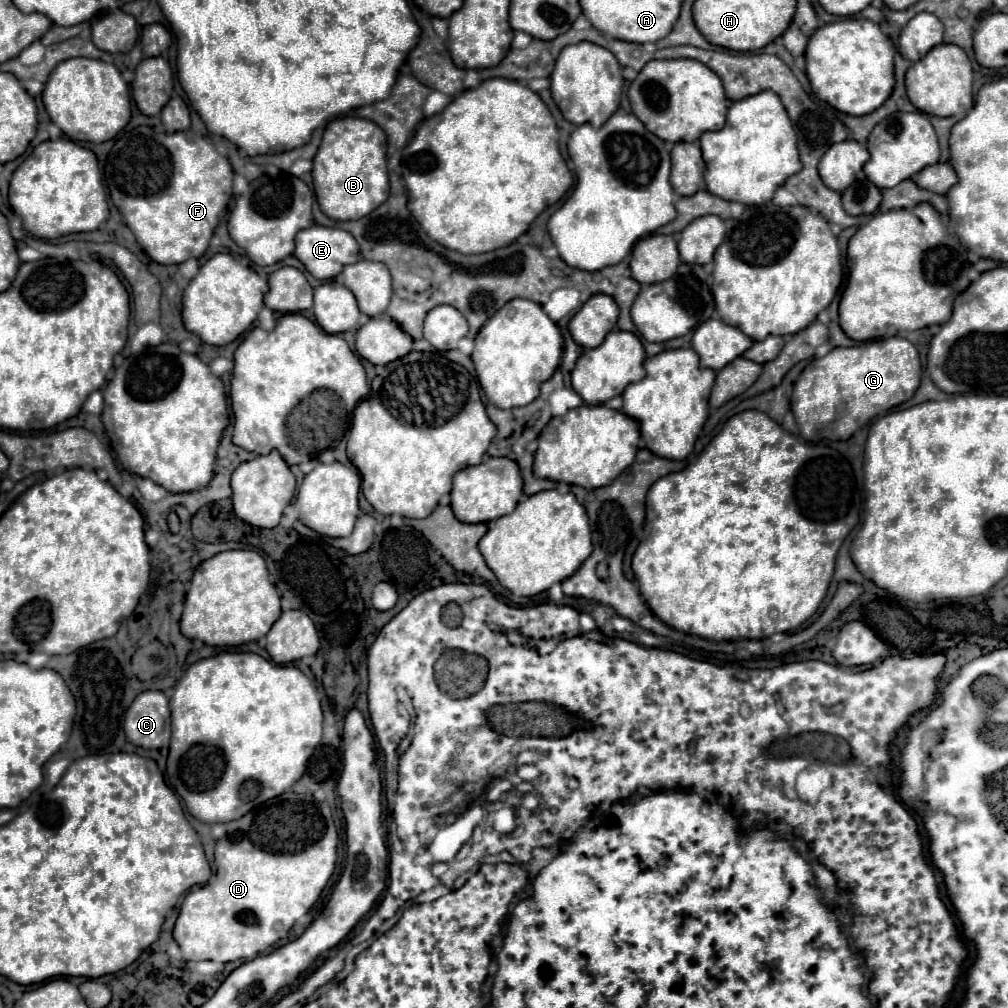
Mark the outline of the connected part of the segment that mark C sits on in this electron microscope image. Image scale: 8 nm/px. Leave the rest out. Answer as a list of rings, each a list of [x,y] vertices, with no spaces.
[[[160,690],[138,694],[126,712],[124,732],[134,746],[166,748],[170,742],[170,708],[165,694]]]

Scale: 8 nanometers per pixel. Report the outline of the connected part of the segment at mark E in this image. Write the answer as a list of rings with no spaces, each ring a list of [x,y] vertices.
[[[310,226],[296,234],[296,250],[294,256],[306,266],[306,270],[318,280],[336,278],[346,264],[354,264],[360,260],[360,246],[354,236],[340,228],[326,228],[326,226]]]

